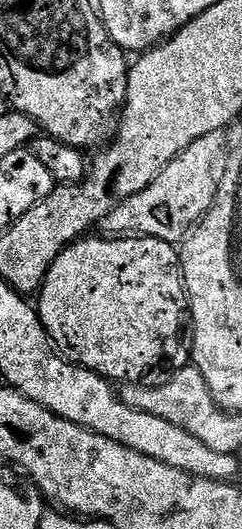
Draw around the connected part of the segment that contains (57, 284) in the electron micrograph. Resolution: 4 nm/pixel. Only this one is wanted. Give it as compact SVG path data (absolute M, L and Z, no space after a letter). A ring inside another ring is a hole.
M102 235L94 236L75 241L50 264L36 297L40 319L66 360L98 373L111 383L155 386L176 371L187 368L192 361L187 334L186 337L182 334L182 324L188 321L188 298L179 250L171 242L155 237L118 235L107 239Z

